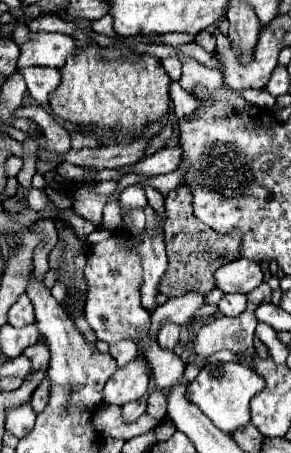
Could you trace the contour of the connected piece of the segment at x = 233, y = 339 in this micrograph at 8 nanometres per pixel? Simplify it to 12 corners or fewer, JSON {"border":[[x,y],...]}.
{"border":[[256,303],[238,317],[218,315],[198,331],[194,351],[254,353]]}

